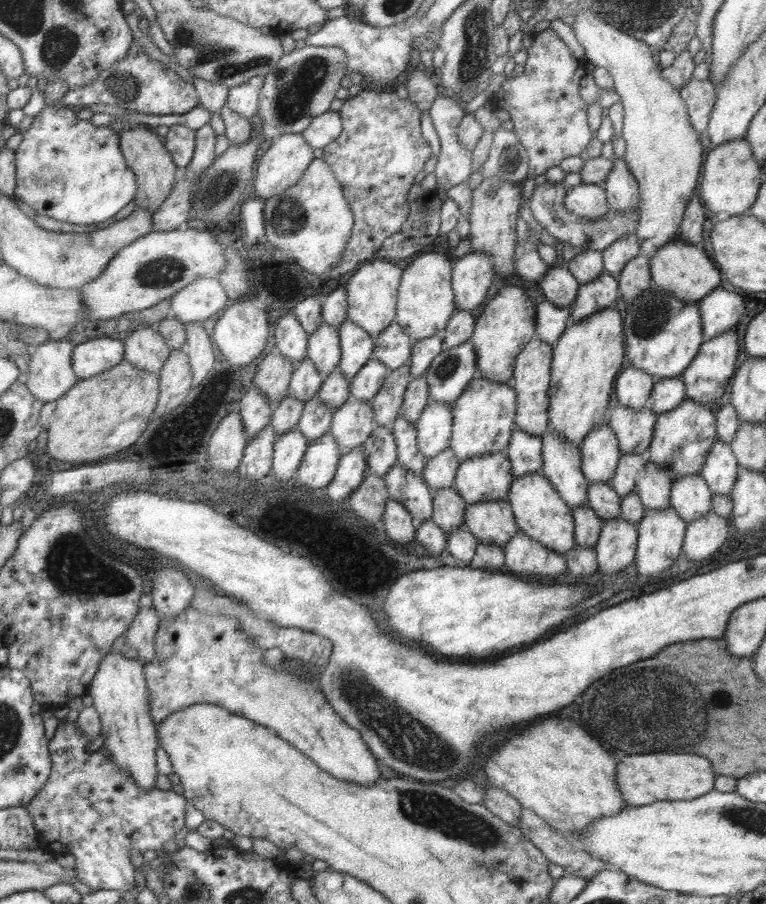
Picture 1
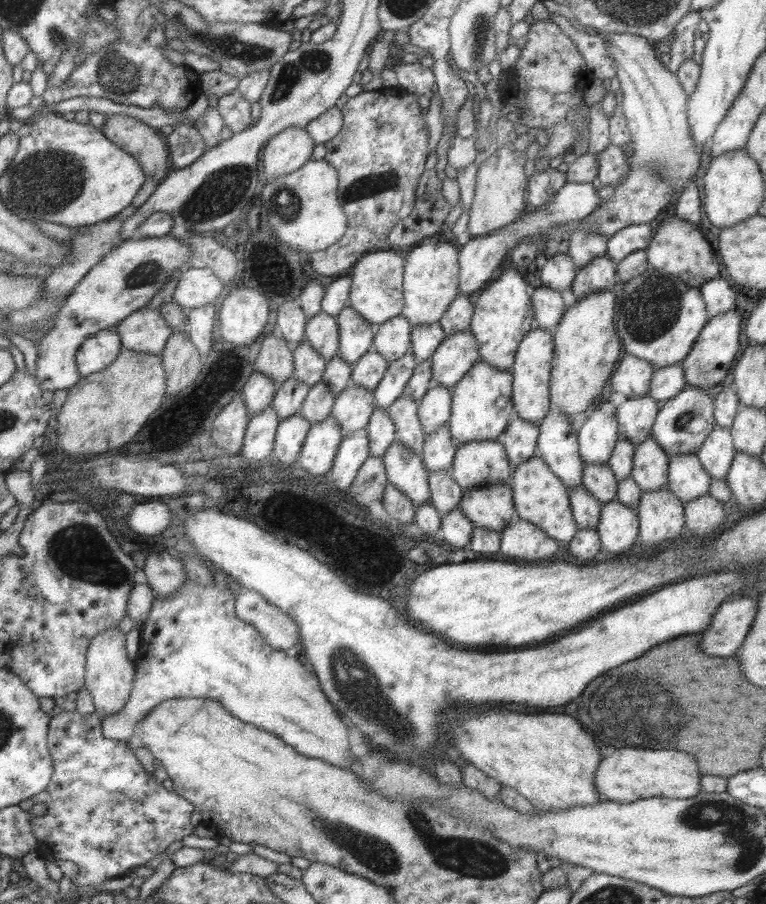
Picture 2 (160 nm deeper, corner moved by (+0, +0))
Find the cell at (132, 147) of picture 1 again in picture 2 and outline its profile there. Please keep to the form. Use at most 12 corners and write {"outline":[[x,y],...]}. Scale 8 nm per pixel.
{"outline":[[124,114],[104,117],[107,140],[156,184],[171,170],[164,137]]}

